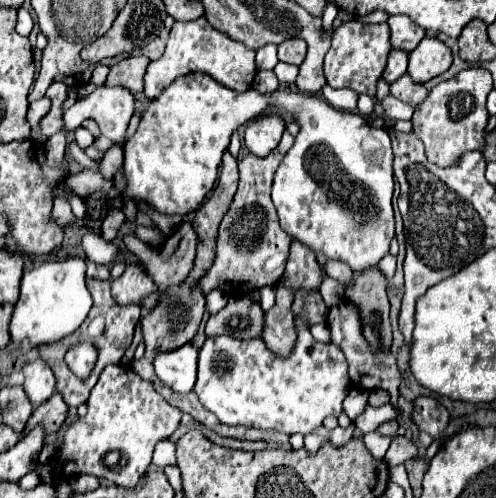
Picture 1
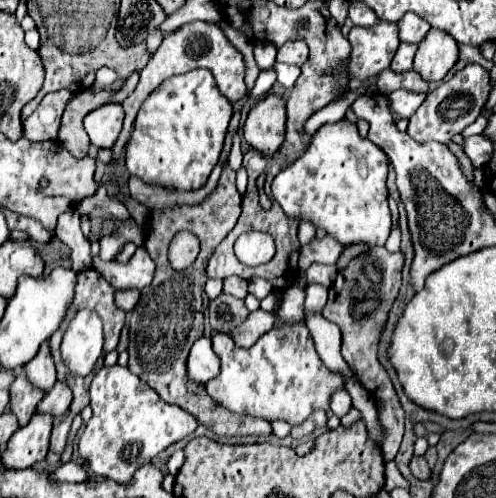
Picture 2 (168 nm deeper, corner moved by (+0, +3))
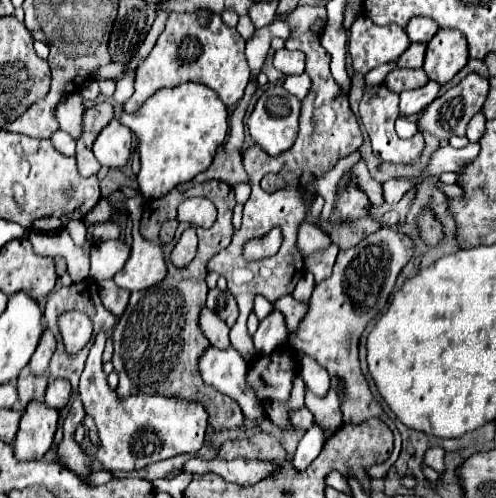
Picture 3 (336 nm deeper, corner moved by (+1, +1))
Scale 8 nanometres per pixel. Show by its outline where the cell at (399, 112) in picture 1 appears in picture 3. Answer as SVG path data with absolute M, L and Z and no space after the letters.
M429 81L427 85L423 85L421 89L413 89L413 91L403 91L401 93L401 115L417 115L421 113L433 99L437 99L441 85L437 85L435 81Z

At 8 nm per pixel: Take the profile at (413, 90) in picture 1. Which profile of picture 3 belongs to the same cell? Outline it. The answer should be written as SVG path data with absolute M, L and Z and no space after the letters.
M395 69L387 75L385 79L385 85L395 91L395 93L401 93L401 91L409 91L417 89L417 87L423 87L425 83L429 81L427 73L423 69Z

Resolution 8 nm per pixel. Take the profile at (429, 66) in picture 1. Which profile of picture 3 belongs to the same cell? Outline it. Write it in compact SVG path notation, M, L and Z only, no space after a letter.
M439 29L427 43L423 69L429 79L445 85L467 65L467 61L467 39L463 39L463 33L455 29Z

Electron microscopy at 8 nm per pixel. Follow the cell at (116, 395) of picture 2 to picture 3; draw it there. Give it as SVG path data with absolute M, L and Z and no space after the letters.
M101 331L89 351L85 369L79 381L79 399L85 407L85 413L93 417L101 447L97 447L95 457L111 473L125 473L143 469L149 463L163 461L175 455L195 455L205 441L205 431L209 427L207 409L201 403L183 399L183 397L165 397L165 395L147 395L135 393L127 399L117 399L117 393L109 389L107 375L103 373L101 355L107 341L107 331Z

